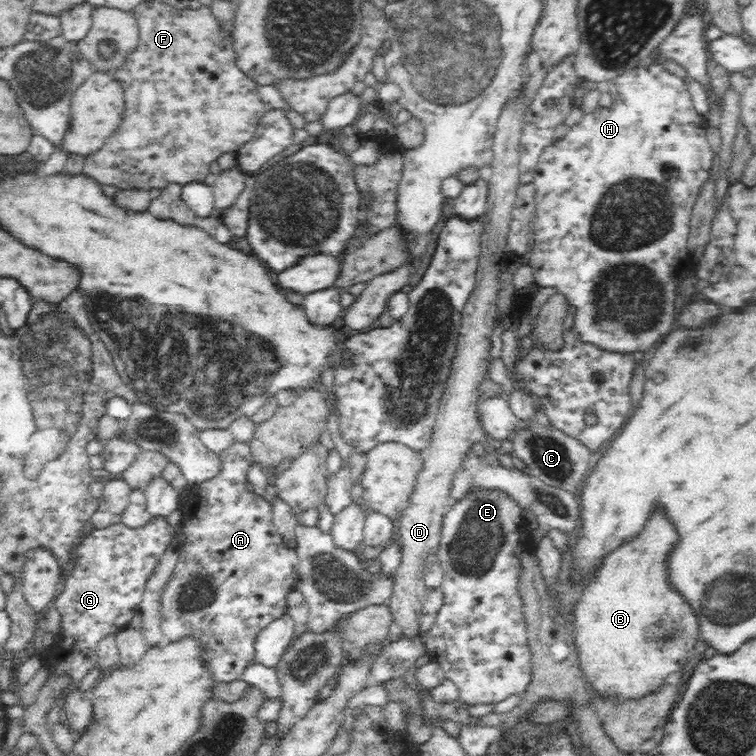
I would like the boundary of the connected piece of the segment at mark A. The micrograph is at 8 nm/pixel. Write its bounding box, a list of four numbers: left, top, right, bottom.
[161,441,299,684]

